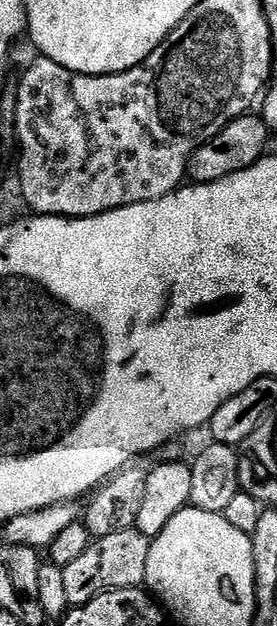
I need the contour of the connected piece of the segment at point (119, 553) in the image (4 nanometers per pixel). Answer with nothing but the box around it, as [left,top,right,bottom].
[62,529,152,605]

